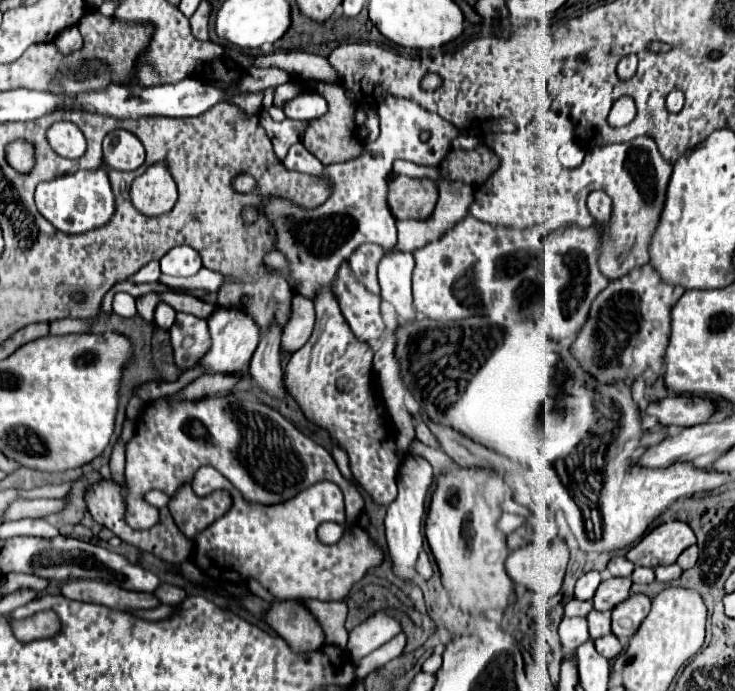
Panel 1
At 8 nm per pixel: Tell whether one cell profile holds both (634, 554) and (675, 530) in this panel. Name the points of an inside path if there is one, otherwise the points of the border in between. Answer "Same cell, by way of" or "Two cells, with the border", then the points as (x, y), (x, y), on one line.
Same cell, by way of (655, 543)

